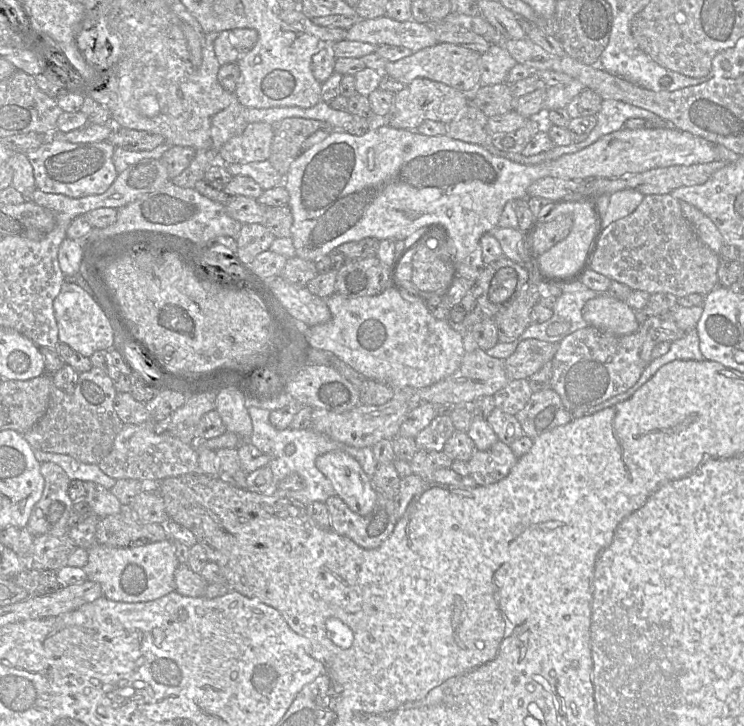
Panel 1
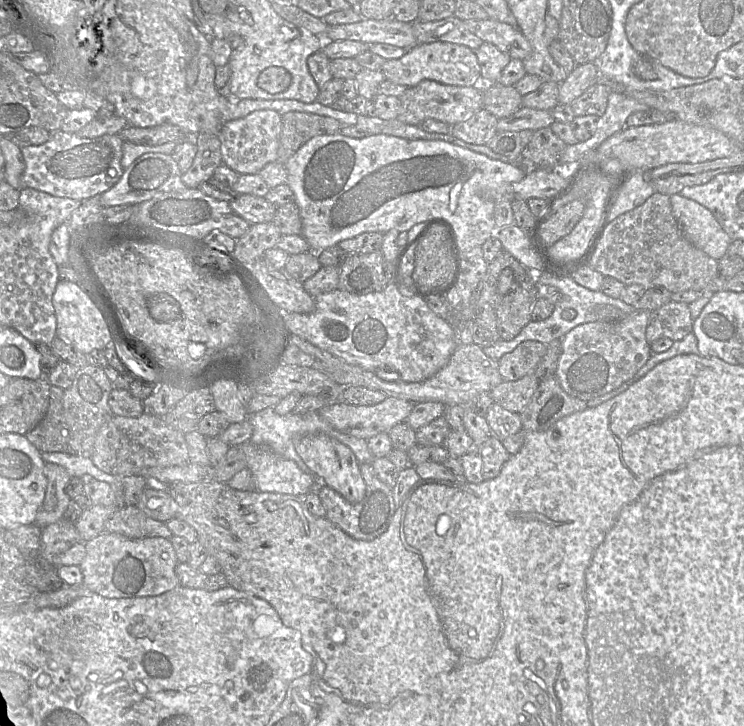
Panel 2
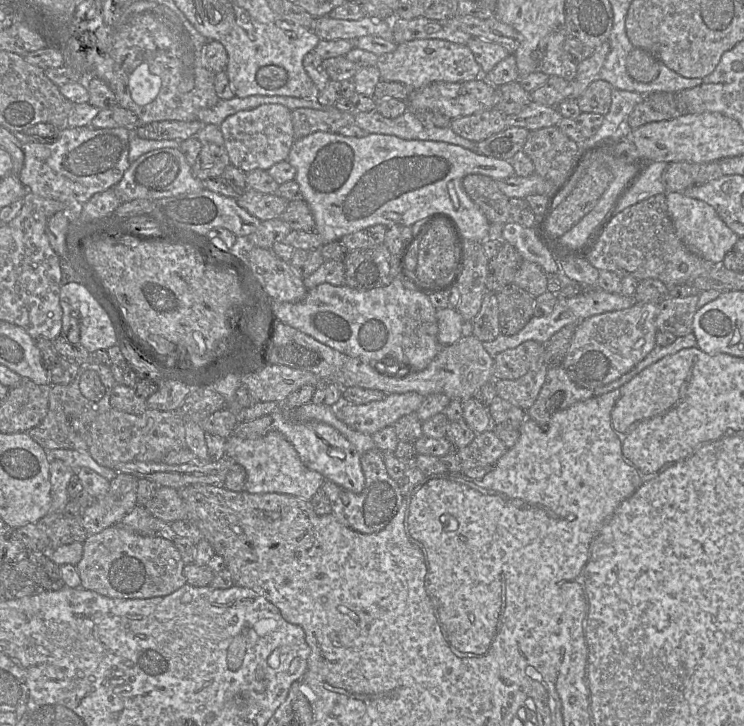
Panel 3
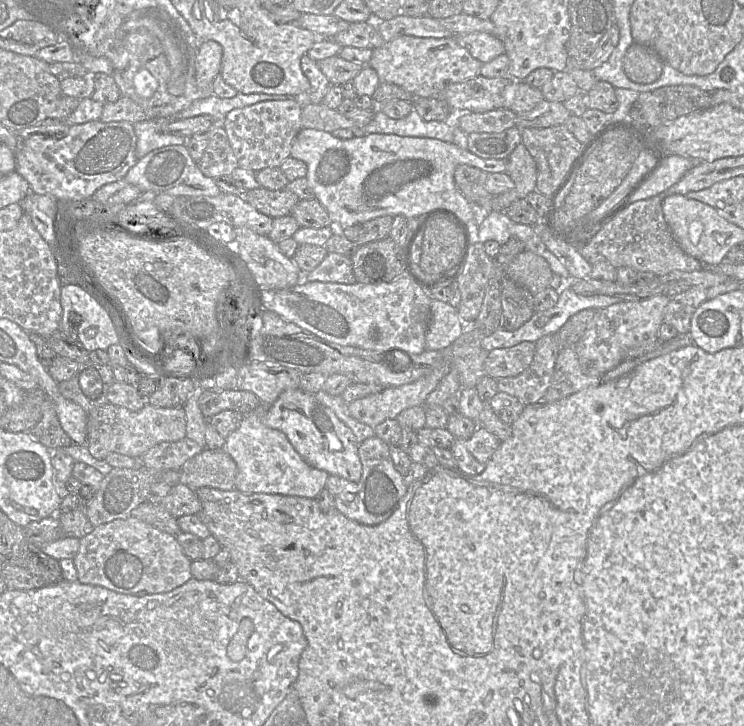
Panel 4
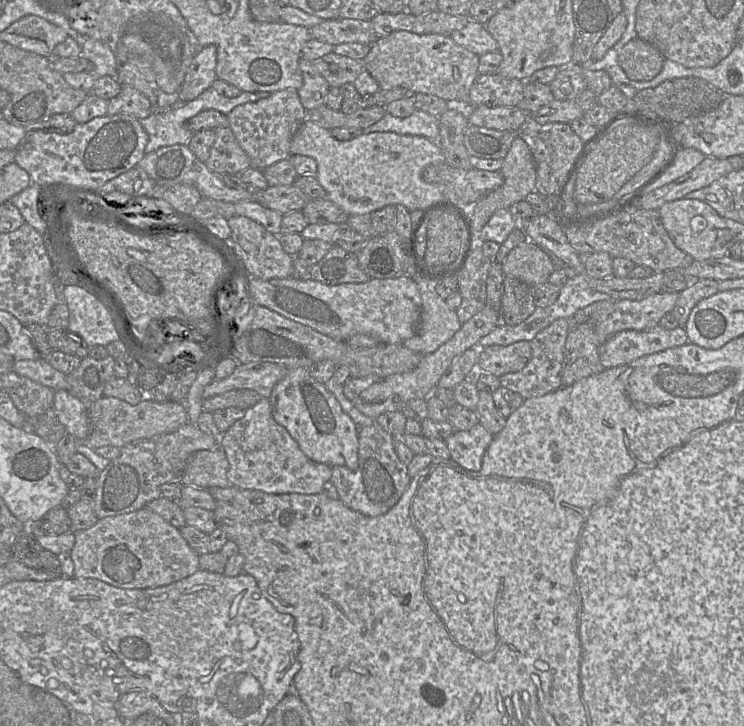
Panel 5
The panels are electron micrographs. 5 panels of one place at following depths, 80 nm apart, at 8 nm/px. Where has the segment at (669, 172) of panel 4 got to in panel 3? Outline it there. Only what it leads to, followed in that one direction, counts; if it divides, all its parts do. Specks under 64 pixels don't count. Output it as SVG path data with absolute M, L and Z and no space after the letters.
M650 162L649 164L639 165L633 178L623 187L613 209L613 216L652 196L666 194L662 174L668 164L665 162Z

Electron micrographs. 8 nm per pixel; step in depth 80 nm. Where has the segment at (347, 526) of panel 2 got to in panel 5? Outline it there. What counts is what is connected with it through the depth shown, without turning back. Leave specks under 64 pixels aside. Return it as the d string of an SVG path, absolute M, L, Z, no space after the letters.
M374 420L370 426L362 427L358 433L358 467L351 470L346 466L332 466L330 481L337 489L339 499L348 508L357 511L365 516L375 517L388 512L401 498L409 485L411 477L407 471L407 465L403 464L394 449L395 437L385 431Z

